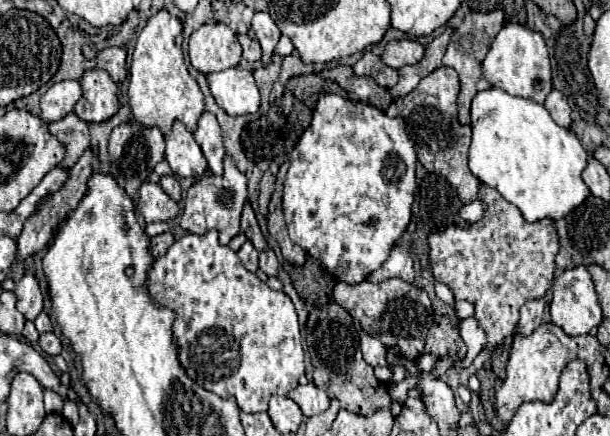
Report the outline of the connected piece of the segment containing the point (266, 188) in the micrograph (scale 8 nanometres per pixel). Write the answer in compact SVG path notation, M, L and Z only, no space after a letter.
M271 163L271 167L265 171L265 175L261 177L261 193L259 193L259 211L263 215L267 215L267 205L269 205L269 199L271 199L271 193L275 189L275 177L277 177L277 171L279 171L279 165L277 163Z

